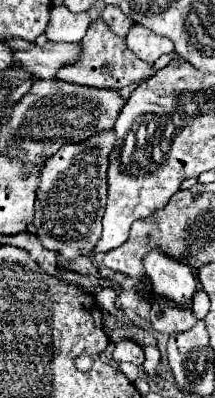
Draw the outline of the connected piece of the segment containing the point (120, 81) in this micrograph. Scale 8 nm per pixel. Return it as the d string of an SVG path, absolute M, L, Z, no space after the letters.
M96 18L88 26L88 32L86 32L86 36L82 40L82 54L80 54L80 58L76 60L76 64L68 64L68 66L60 68L56 78L64 80L64 82L72 82L72 84L84 84L84 86L118 90L118 88L130 86L132 82L146 80L150 70L152 70L152 64L140 60L132 50L128 50L128 46L124 44L124 38L116 36L108 28L108 24L104 24L102 18Z

